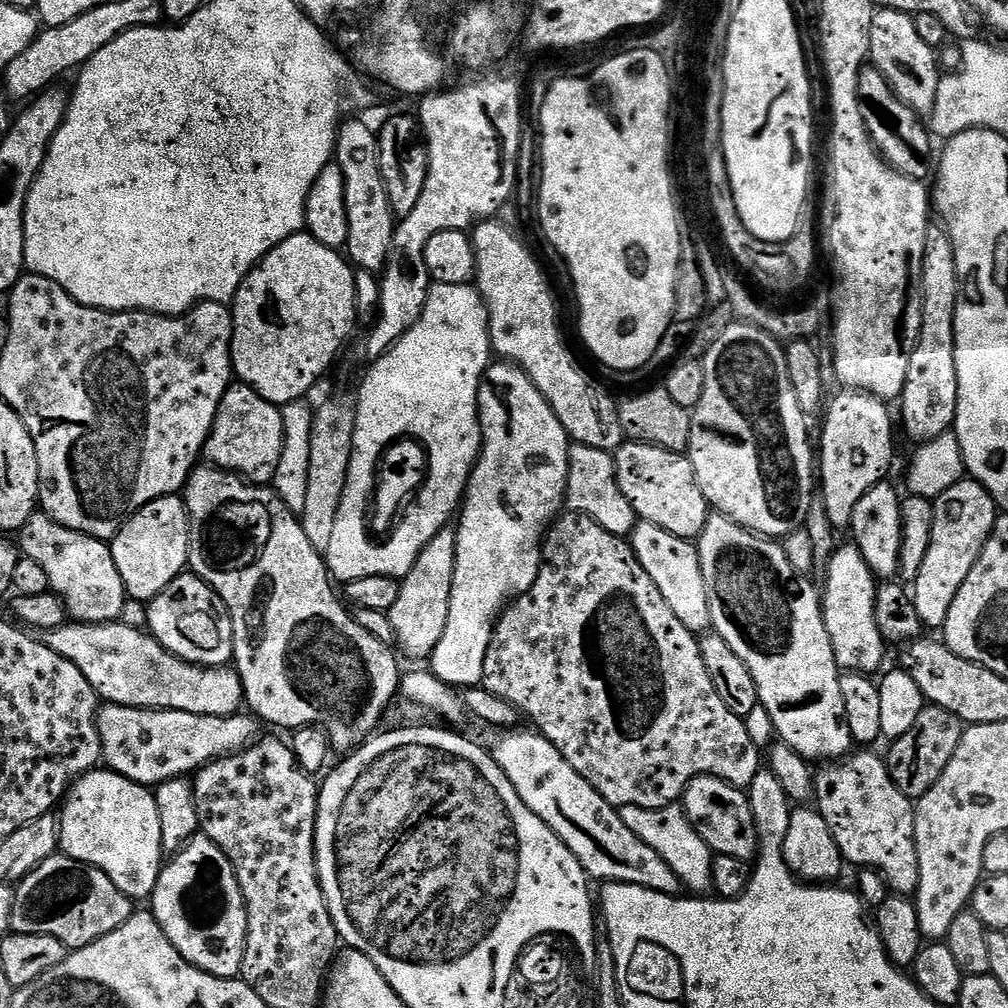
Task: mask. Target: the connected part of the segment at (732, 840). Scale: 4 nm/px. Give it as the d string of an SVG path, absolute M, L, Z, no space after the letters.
M699 776L691 780L688 789L684 791L682 807L684 815L696 827L696 833L708 843L716 856L729 856L748 862L757 855L760 831L756 829L756 819L747 791L713 776Z

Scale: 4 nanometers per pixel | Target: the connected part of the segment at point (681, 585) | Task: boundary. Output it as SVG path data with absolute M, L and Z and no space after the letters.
M643 522L637 523L635 530L632 531L630 543L638 562L642 562L646 574L650 574L654 586L662 590L662 598L666 598L670 610L678 614L678 622L682 622L682 626L686 626L694 633L707 633L713 627L710 598L697 545L691 540L683 540L662 530L662 526Z

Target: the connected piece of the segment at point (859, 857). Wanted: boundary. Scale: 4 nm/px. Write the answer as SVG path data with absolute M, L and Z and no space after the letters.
M860 750L849 755L843 762L832 762L815 773L814 804L826 818L826 826L830 826L830 834L834 834L834 842L838 842L838 850L844 855L849 865L857 864L857 869L871 870L880 873L888 881L893 893L909 898L915 897L920 889L920 851L916 845L916 809L898 786L894 786L894 778L890 778L888 765L872 753L872 750Z

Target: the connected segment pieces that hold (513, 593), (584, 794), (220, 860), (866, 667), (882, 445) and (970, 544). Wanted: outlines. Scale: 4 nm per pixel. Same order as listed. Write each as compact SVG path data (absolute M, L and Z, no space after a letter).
M507 362L493 363L484 372L484 379L480 381L478 390L478 410L480 411L480 434L482 447L480 458L476 461L476 467L472 475L468 477L468 487L464 490L462 507L458 512L456 529L456 565L454 566L454 582L450 590L450 614L446 622L446 630L442 636L442 642L433 650L430 657L430 671L437 676L444 684L452 685L453 689L463 690L477 687L483 681L484 667L486 666L486 654L492 641L492 635L496 629L496 622L500 619L505 608L516 599L517 596L525 596L534 586L534 582L540 573L540 562L542 559L542 545L548 529L561 515L566 504L568 494L568 453L570 451L570 437L563 428L562 422L555 416L554 410L544 400L543 394L534 386L534 382L524 373L523 368Z
M532 730L520 731L501 731L496 745L491 745L492 757L496 759L496 765L504 771L506 778L510 778L514 790L518 790L518 798L522 798L528 809L538 814L538 818L542 818L542 822L546 822L550 830L554 830L556 837L572 851L574 858L578 858L589 877L593 881L633 884L667 896L680 896L682 885L674 870L659 854L650 850L650 846L646 846L646 842L642 842L642 838L638 838L634 830L630 830L630 826L626 826L623 815L610 802L606 802L606 798L602 798L602 794L598 794L598 790L594 790L594 786L590 786L590 782L586 782L586 778L582 778L582 774L578 774L578 770L574 770L574 766L570 766L566 758L562 758L562 754L558 754L556 747L545 736Z
M203 834L193 836L177 852L180 853L172 861L169 859L160 869L156 889L150 897L150 911L160 923L160 929L164 931L166 938L170 938L178 954L182 954L188 964L223 980L239 977L244 947L248 945L248 907L234 866L230 858L226 858L224 851Z
M854 542L841 543L827 557L828 581L822 584L822 607L824 625L834 646L836 665L844 672L876 674L885 667L884 647L886 641L876 621L876 590L878 578L866 566L862 550Z
M844 390L841 391L841 396L831 397L830 403L827 405L826 413L828 417L824 420L824 433L820 436L820 444L818 440L818 492L822 497L822 503L828 520L832 523L833 529L840 530L840 528L847 529L852 523L852 515L854 514L858 502L862 502L862 498L875 486L875 484L881 483L885 479L884 476L892 468L892 459L896 456L896 440L892 437L892 416L888 413L889 405L885 401L879 400L877 396L870 396L867 392L861 392L859 390Z
M971 478L959 480L950 490L946 490L946 494L934 501L934 507L936 517L932 541L911 593L918 618L922 618L925 629L928 630L943 629L946 614L950 614L950 606L954 606L954 598L958 590L962 590L962 582L966 582L974 562L984 549L984 543L996 527L998 515L998 505L991 494Z

